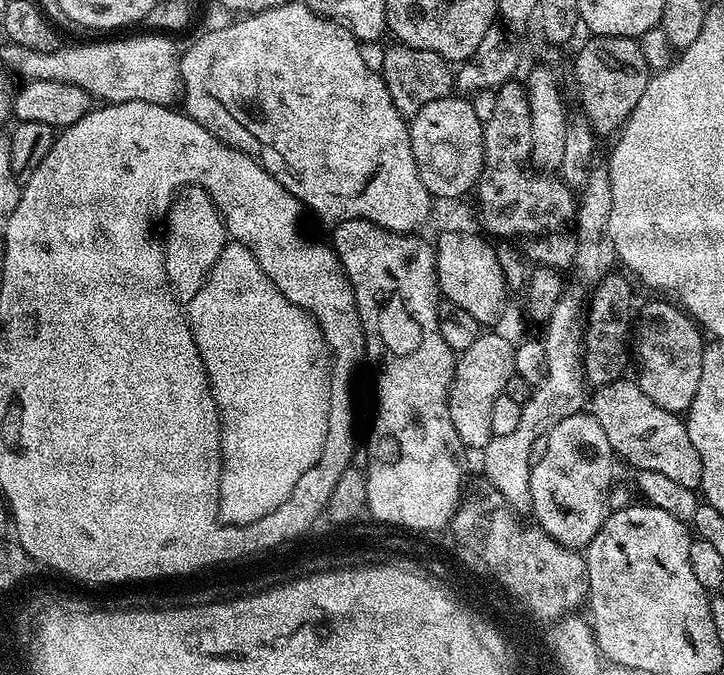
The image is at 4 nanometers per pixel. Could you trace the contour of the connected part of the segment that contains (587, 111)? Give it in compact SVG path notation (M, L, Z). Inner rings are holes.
M592 36L576 56L576 84L580 87L582 111L596 134L619 133L633 112L641 107L650 69L639 39L630 36Z

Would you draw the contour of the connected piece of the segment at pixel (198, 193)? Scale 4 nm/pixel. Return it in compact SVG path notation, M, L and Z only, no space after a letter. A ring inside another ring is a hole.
M200 185L181 189L164 220L164 261L167 272L172 276L177 293L185 294L185 299L189 301L198 294L214 262L220 260L222 249L229 243L230 233L212 196Z

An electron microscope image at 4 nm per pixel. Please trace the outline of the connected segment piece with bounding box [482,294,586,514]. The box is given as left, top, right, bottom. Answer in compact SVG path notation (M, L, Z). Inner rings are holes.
M565 294L558 302L554 314L550 314L542 328L542 339L546 346L546 378L531 389L528 401L516 420L516 425L505 436L493 435L492 441L482 449L484 472L487 483L492 484L506 498L506 502L517 514L531 509L530 474L534 453L547 437L548 431L562 418L570 418L586 404L586 381L584 379L584 330L586 327L586 304L572 294Z

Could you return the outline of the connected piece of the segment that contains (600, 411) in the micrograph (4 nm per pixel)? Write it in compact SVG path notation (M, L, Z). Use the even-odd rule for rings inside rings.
M625 378L615 380L606 386L596 388L590 396L590 412L596 417L596 421L606 430L606 438L610 438L610 446L617 457L620 456L628 464L633 464L633 469L642 471L654 471L666 474L672 481L679 485L699 489L702 482L702 458L698 450L690 442L688 425L677 413L670 410L662 410L652 401L646 393L640 389L635 379Z

